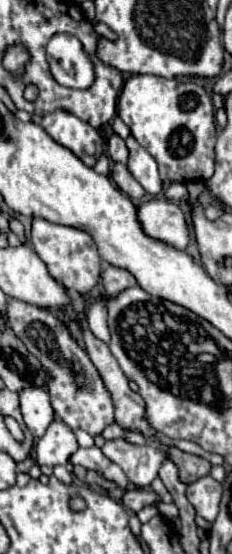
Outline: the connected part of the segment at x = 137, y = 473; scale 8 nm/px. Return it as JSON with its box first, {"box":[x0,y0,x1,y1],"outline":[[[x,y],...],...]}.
{"box":[102,441,166,487],"outline":[[[106,441],[102,453],[120,465],[136,487],[148,487],[156,477],[166,455],[152,445],[132,445],[128,441]]]}

